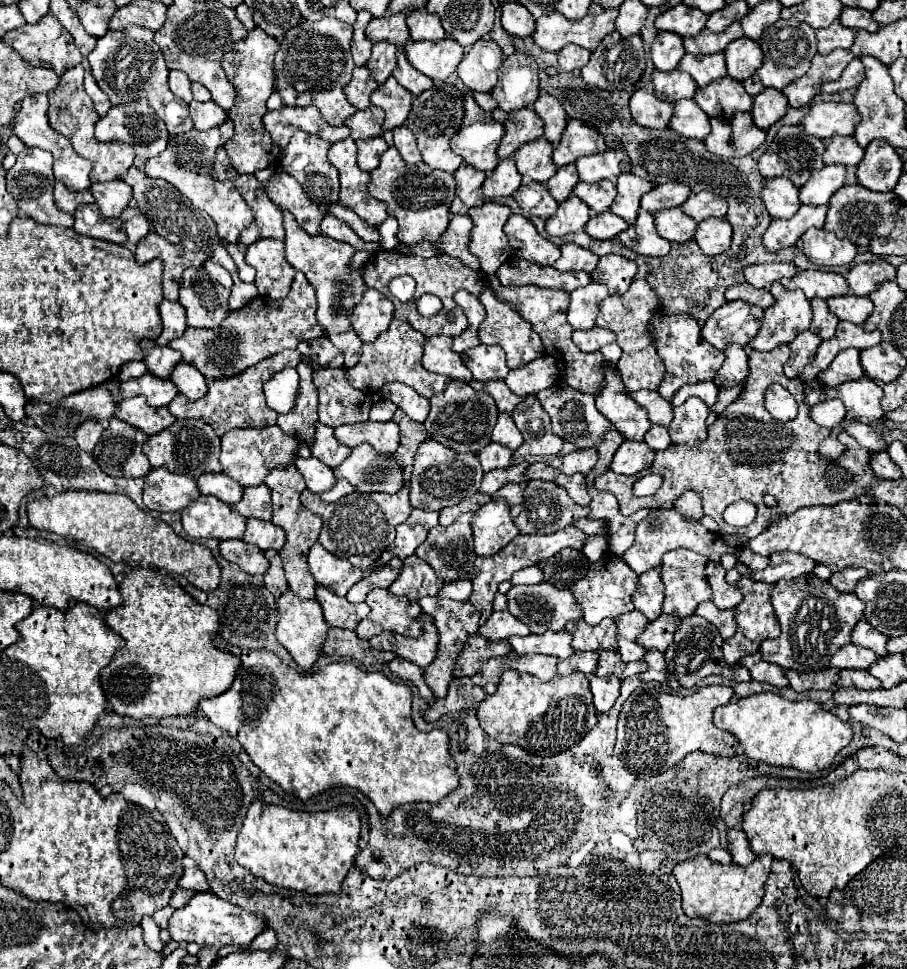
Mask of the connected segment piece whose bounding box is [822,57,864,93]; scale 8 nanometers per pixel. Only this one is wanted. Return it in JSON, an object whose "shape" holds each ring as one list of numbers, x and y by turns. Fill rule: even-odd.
{"shape":[[856,57,846,67,846,71,840,75,840,79,838,81,832,81,832,83,824,83,822,91,826,91,826,93,840,93,840,91,846,91,846,89,854,89,854,87,860,85,862,79,864,79,864,65]]}

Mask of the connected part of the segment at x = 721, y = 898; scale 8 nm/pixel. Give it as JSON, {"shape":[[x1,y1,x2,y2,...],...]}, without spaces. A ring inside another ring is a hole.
{"shape":[[696,855,688,861,682,861,674,867,674,877,682,889,682,909,688,917,700,917,710,923,728,925,748,919,760,905,764,895,764,883,770,875,772,855,758,855,756,861,748,867,736,863,720,865,712,863,708,855]]}

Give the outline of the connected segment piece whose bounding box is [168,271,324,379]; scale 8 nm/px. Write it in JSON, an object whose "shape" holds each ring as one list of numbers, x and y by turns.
{"shape":[[296,271,292,289,284,299,256,297,246,303,242,309,232,311,228,319,214,329,194,329,188,327,182,337,170,341,168,345,182,353,182,359,194,365,206,379,222,379,242,373,246,367,260,363,284,349,296,349,300,341,312,341,324,337,322,327,318,325,316,313,316,295,308,279]]}

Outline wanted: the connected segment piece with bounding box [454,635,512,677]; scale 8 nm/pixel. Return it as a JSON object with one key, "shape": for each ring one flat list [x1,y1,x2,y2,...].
{"shape":[[472,635,456,661,454,675,456,677,472,677,488,659,508,655,510,651,512,651,512,647,508,641,490,643,480,635]]}

